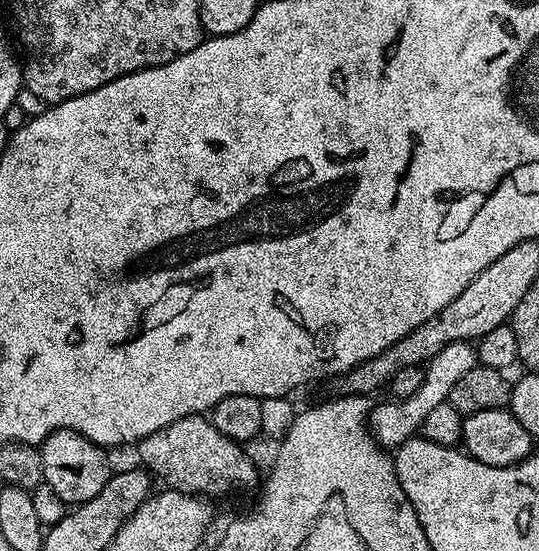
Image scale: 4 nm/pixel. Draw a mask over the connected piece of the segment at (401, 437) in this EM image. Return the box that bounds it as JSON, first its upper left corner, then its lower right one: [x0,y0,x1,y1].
[368,341,478,452]

